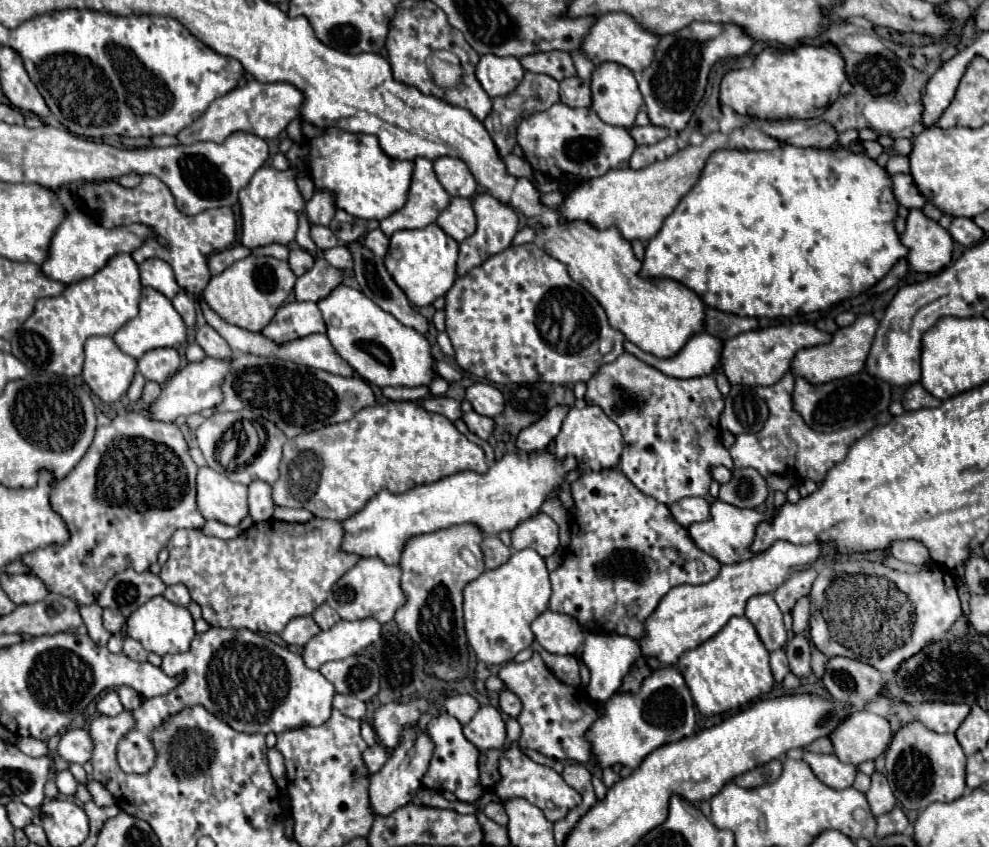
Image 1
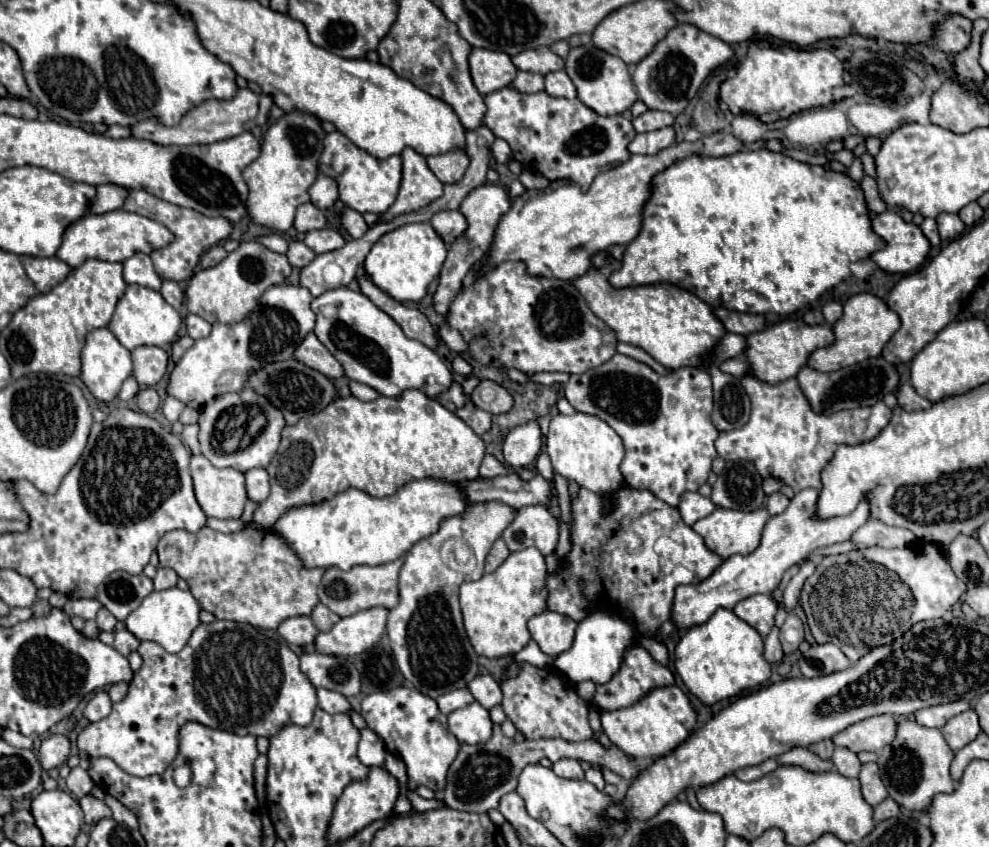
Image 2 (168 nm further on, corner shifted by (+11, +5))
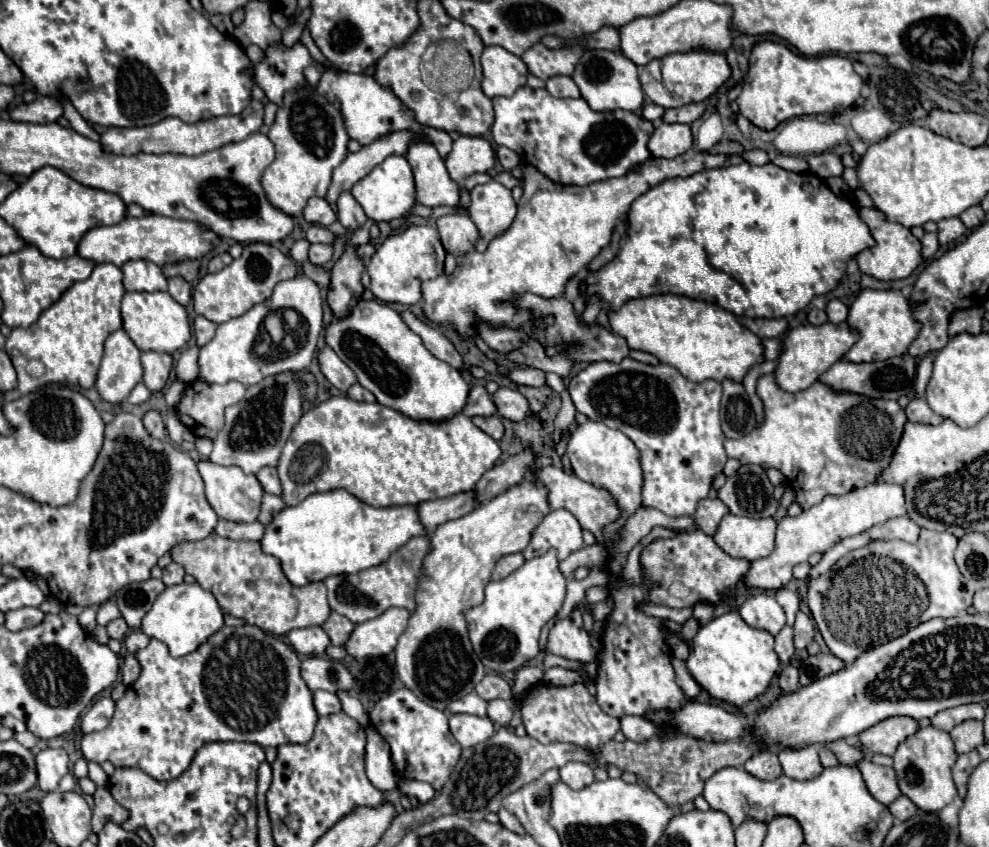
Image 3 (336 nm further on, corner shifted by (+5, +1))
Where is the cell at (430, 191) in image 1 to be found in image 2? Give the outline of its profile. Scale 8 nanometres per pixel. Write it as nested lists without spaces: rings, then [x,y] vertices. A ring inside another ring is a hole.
[[[412,148],[402,150],[402,184],[396,202],[390,206],[390,210],[384,214],[384,220],[392,220],[406,212],[416,212],[436,198],[442,196],[444,184],[434,176],[434,172],[428,168],[426,158]]]

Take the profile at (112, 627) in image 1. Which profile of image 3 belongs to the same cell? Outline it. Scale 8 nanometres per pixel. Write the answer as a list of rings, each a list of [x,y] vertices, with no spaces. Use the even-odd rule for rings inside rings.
[[[116,618],[116,620],[108,622],[106,630],[108,630],[108,636],[110,636],[110,638],[116,638],[116,640],[122,640],[122,638],[130,632],[130,628],[124,624],[122,618]]]

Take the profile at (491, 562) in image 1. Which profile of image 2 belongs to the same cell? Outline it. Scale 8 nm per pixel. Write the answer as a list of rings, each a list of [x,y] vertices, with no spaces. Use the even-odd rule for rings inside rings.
[[[496,540],[490,554],[486,556],[486,572],[492,572],[494,568],[498,568],[506,560],[506,556],[510,556],[508,546],[504,544],[504,540]]]

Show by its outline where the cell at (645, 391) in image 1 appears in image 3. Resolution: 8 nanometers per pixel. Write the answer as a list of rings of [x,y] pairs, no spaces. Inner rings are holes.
[[[624,358],[620,364],[596,362],[580,370],[568,386],[572,402],[580,414],[586,414],[590,420],[602,422],[608,428],[616,428],[626,434],[640,452],[640,464],[644,474],[642,484],[642,506],[656,508],[666,516],[694,516],[696,504],[708,496],[712,480],[722,472],[726,464],[724,452],[724,434],[720,428],[720,398],[722,386],[718,380],[690,382],[676,368],[658,364],[642,364],[632,358]]]

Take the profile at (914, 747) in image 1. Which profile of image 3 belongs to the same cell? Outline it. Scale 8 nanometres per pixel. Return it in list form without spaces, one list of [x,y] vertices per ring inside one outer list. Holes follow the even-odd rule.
[[[932,726],[920,728],[916,734],[908,736],[894,754],[894,772],[898,778],[898,788],[924,812],[940,812],[944,806],[954,802],[958,796],[952,782],[952,766],[958,754],[948,732],[936,730]]]

